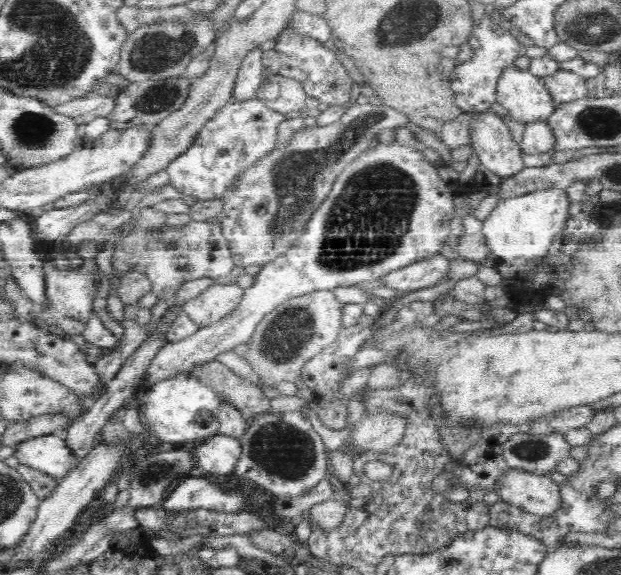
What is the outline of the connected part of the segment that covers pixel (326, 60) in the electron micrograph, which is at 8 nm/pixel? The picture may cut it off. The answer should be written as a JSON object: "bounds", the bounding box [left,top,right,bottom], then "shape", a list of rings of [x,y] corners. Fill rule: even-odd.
{"bounds":[262,29,354,108],"shape":[[[284,29],[279,37],[274,49],[262,58],[263,66],[271,71],[271,75],[299,82],[303,85],[307,97],[318,100],[321,108],[344,105],[351,100],[351,86],[354,81],[345,71],[343,64],[337,60],[333,50],[315,40],[297,37],[289,29]]]}

